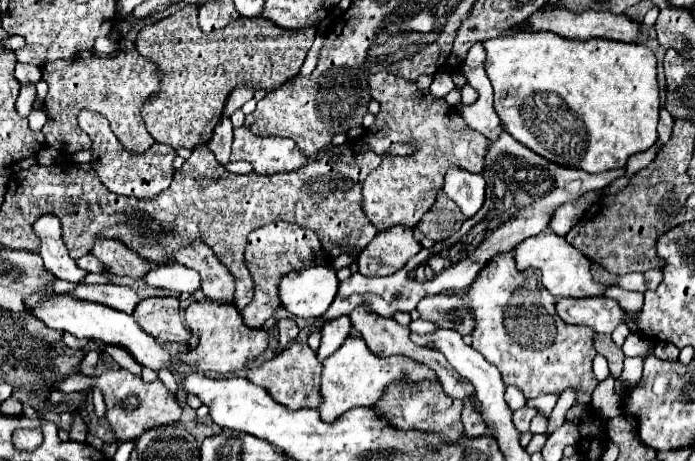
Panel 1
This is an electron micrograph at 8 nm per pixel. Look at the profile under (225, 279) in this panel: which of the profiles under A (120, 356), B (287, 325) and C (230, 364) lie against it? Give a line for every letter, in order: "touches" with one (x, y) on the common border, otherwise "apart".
A: apart
B: apart
C: touches (219, 301)

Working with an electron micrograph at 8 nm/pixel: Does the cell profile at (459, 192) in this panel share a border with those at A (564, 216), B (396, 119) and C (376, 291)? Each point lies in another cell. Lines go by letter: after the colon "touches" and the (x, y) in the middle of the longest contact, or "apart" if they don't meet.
A: apart
B: touches (460, 168)
C: touches (484, 197)

